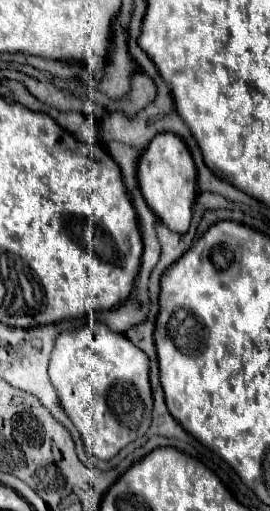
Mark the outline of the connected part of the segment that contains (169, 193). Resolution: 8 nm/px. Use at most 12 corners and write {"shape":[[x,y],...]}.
{"shape":[[156,135],[138,159],[154,215],[188,231],[196,167],[178,135]]}

